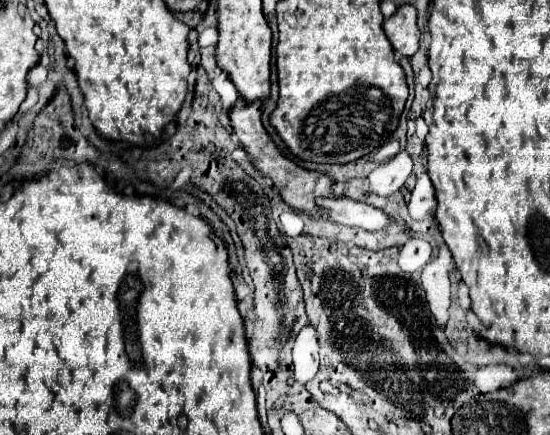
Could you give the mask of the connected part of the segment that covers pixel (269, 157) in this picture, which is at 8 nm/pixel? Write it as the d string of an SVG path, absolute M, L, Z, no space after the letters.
M237 98L235 106L229 110L229 120L231 120L231 128L241 144L241 148L249 154L253 166L267 178L273 180L273 184L277 186L279 194L283 196L283 200L291 206L291 208L297 208L297 210L303 210L307 212L309 216L321 216L319 212L319 206L315 204L315 198L319 196L325 196L325 198L331 198L335 196L331 192L331 184L333 180L327 176L327 174L321 174L321 172L309 172L305 168L299 168L295 162L291 162L289 158L285 158L277 146L273 144L273 140L269 138L269 134L265 132L263 124L261 124L261 102L251 102L251 106L247 106L243 102L243 98Z

